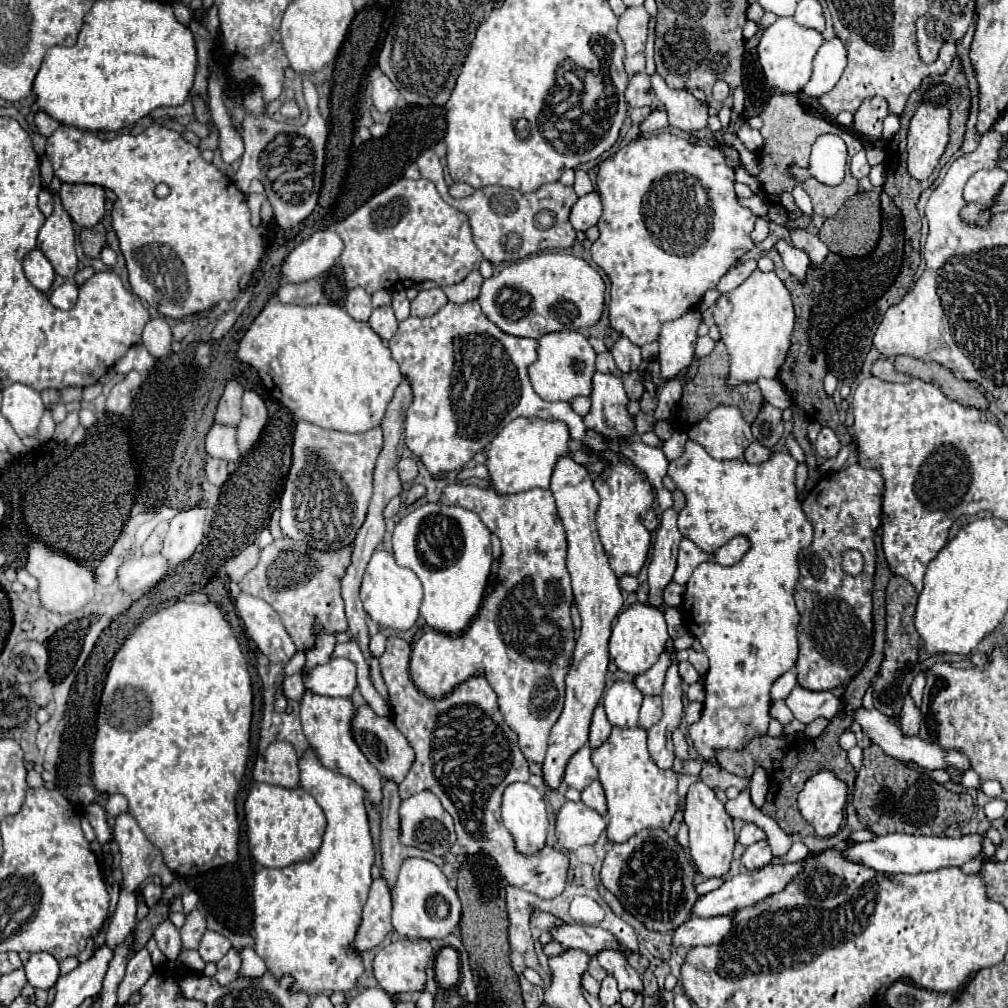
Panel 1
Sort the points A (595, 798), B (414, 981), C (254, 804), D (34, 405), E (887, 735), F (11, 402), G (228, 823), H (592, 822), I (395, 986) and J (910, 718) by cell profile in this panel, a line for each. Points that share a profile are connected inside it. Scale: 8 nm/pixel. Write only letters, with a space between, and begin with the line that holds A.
A
B I
C
D F
E
G
H
J

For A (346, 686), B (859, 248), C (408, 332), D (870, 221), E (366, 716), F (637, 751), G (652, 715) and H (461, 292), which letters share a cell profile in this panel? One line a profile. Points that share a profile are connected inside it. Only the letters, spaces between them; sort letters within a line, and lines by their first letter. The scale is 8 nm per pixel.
A
B D
C
E
F
G
H

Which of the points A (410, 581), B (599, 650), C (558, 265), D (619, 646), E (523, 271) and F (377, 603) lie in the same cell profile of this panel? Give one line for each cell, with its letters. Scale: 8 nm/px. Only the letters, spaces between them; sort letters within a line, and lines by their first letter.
A F
B
C E
D

